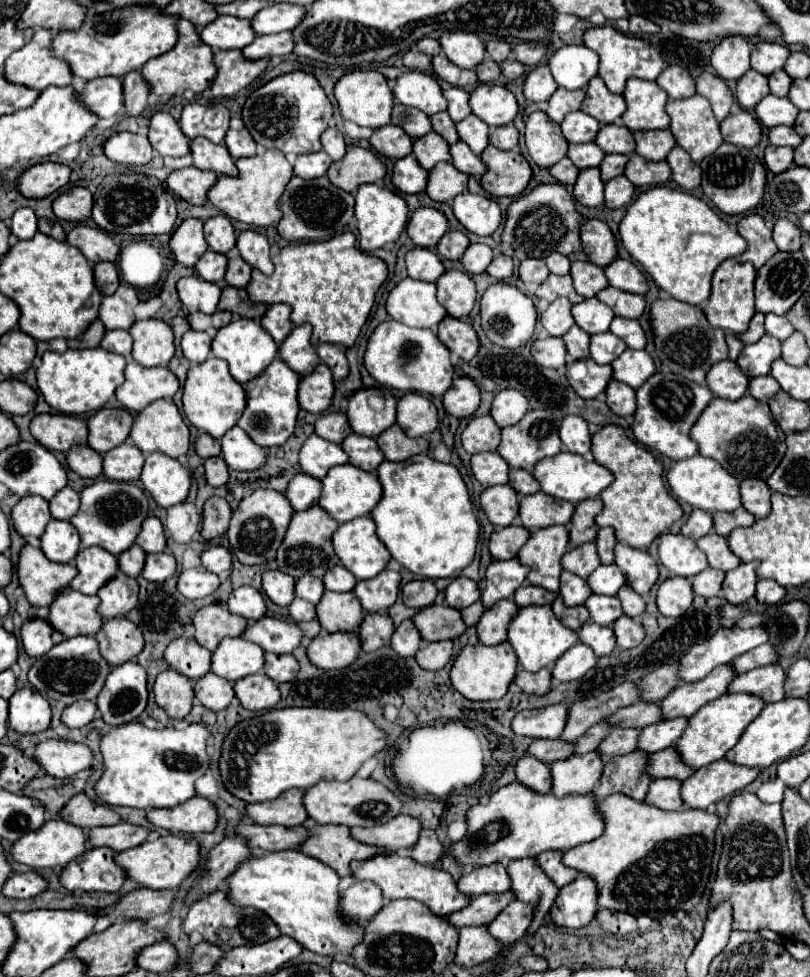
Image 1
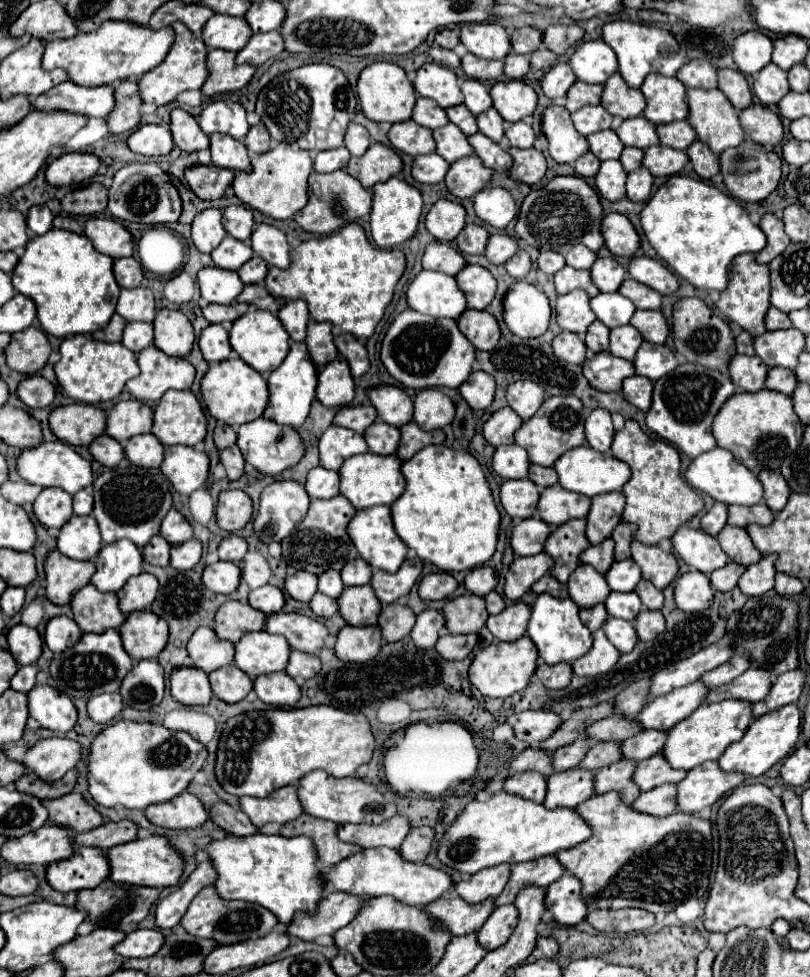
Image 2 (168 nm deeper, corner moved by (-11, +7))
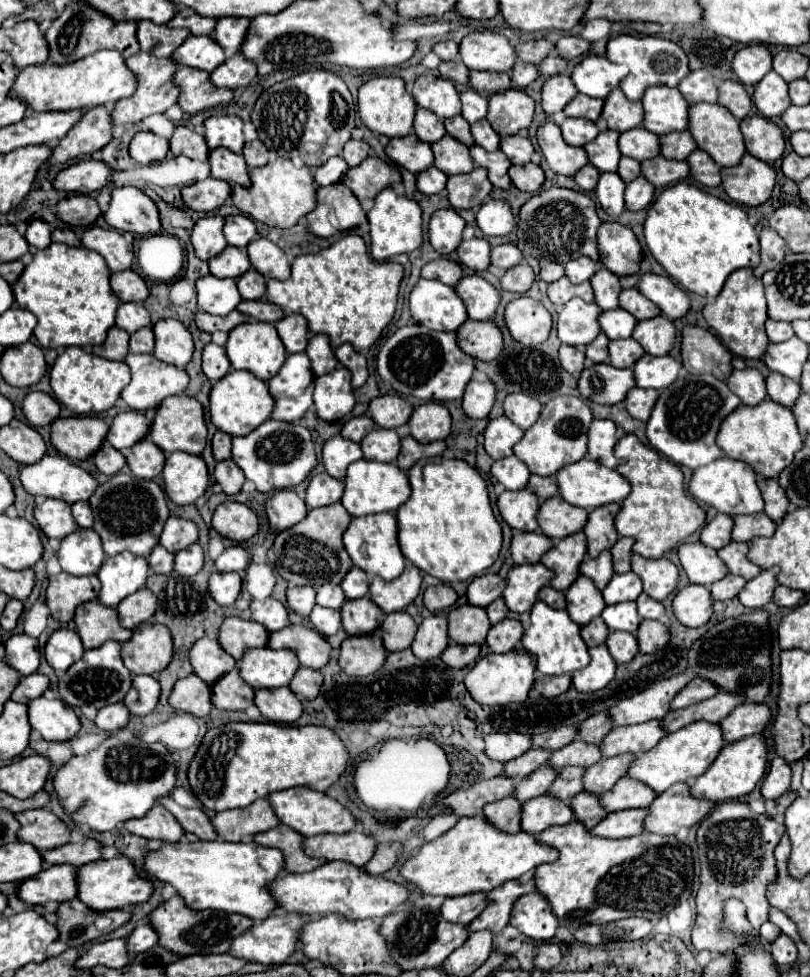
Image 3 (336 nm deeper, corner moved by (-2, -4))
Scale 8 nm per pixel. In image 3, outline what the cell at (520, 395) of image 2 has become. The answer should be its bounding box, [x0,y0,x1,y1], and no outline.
[503,393,541,429]

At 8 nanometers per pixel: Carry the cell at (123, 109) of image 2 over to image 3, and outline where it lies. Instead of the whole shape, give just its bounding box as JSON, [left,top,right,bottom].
[51,105,113,163]

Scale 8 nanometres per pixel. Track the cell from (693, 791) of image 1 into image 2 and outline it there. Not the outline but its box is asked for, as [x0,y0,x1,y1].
[676,762,744,814]

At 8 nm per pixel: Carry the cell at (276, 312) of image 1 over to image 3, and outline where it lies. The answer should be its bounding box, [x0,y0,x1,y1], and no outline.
[275,313,309,353]

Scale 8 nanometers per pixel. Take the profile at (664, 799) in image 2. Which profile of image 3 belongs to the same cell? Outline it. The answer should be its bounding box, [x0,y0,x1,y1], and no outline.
[593,809,649,839]

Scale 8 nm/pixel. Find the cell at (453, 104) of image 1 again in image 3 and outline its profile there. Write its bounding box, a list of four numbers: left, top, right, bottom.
[461,89,487,123]

